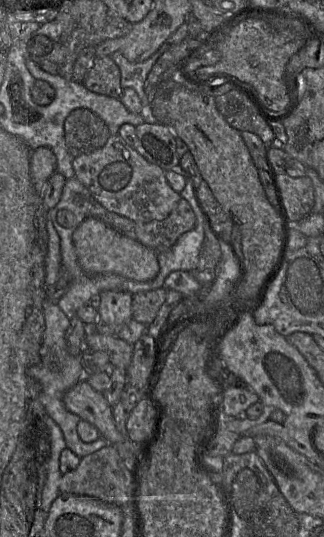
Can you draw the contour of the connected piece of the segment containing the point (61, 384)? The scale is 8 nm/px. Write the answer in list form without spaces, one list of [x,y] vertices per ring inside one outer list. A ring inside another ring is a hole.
[[[49,299],[44,303],[43,312],[45,331],[41,349],[42,359],[39,364],[31,366],[28,369],[28,375],[39,383],[41,387],[41,400],[46,409],[46,413],[51,416],[61,428],[66,446],[80,458],[83,458],[110,445],[110,443],[102,436],[91,443],[85,443],[79,437],[77,425],[81,418],[65,407],[63,396],[78,382],[87,380],[89,376],[82,365],[81,356],[73,356],[68,352],[66,332],[70,326],[69,318],[56,302]]]

